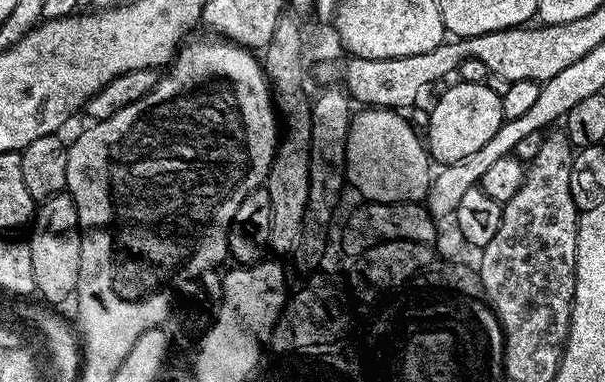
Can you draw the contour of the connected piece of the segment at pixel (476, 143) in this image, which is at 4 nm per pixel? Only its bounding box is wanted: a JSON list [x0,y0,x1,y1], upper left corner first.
[425,79,505,165]

